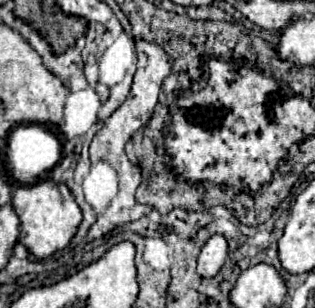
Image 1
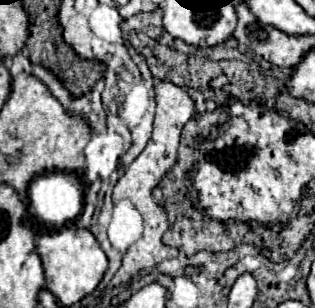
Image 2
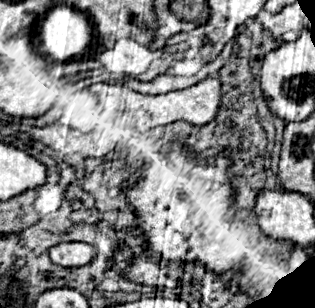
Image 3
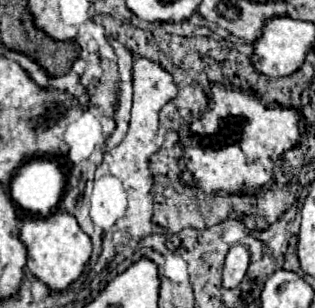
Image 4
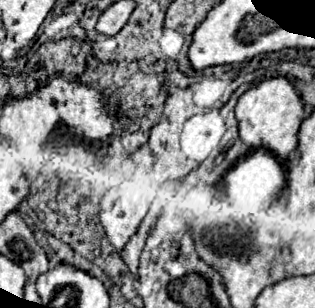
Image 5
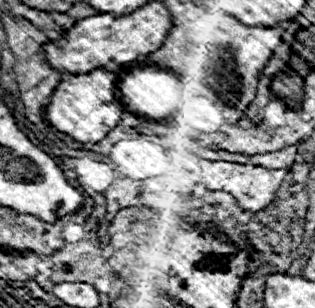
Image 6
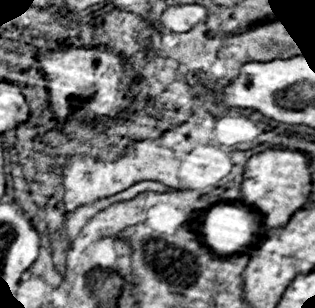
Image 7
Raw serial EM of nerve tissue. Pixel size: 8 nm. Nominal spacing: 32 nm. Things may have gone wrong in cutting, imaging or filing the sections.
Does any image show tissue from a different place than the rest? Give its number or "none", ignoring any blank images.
none

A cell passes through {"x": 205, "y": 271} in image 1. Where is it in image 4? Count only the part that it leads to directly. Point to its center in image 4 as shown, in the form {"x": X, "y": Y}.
{"x": 237, "y": 263}

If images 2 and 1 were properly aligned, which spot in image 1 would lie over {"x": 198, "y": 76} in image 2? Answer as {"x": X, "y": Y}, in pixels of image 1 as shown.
{"x": 182, "y": 33}

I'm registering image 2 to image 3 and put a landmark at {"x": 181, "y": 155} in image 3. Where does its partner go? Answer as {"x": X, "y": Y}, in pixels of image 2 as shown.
{"x": 215, "y": 142}

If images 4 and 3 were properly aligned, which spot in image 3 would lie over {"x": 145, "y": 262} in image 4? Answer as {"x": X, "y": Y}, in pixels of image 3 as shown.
{"x": 47, "y": 170}

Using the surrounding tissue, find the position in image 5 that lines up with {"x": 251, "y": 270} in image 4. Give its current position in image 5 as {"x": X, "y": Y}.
{"x": 108, "y": 4}

